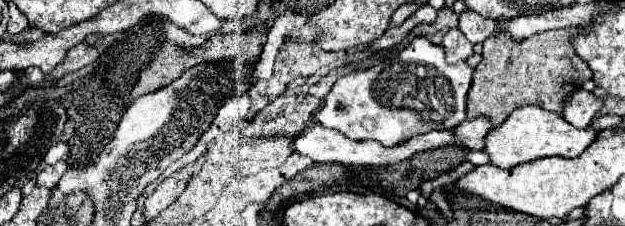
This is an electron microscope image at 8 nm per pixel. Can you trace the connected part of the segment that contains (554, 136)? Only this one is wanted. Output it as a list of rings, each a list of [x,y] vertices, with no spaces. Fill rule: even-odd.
[[[529,105],[529,107],[515,109],[515,113],[511,113],[511,117],[503,121],[503,125],[489,131],[485,151],[489,153],[493,165],[509,169],[539,157],[551,157],[551,155],[577,157],[583,153],[583,149],[587,149],[595,141],[597,133],[599,131],[593,129],[591,125],[587,129],[575,129],[559,113],[551,113],[551,111]]]

